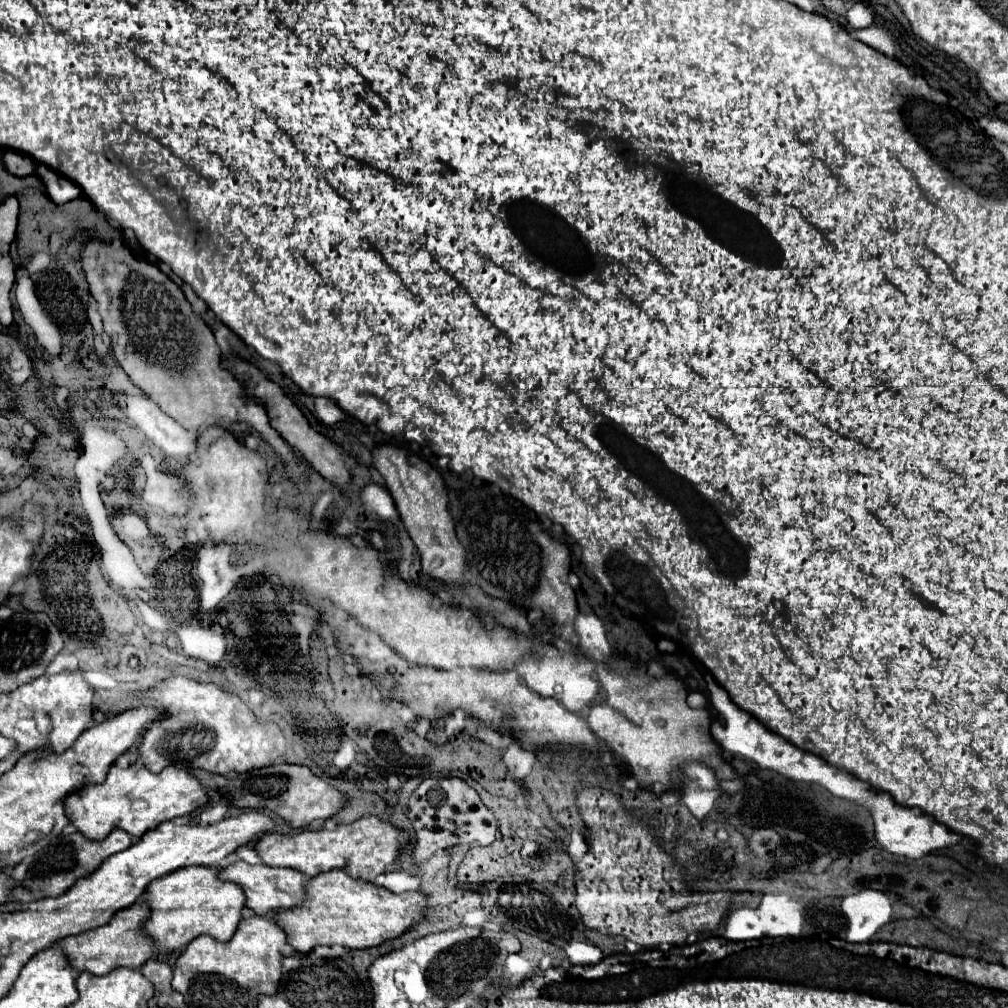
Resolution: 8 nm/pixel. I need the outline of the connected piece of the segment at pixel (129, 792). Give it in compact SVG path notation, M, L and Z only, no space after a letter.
M113 766L107 774L107 780L103 784L89 784L83 786L81 790L77 790L75 794L71 794L65 800L65 810L69 812L71 824L75 824L75 828L89 840L101 840L105 838L113 828L123 828L127 834L131 836L143 836L147 830L155 828L157 824L165 822L165 820L173 820L177 816L185 816L195 812L197 808L205 806L209 802L207 790L205 786L199 782L199 778L195 778L191 772L187 772L185 768L179 766L169 766L159 774L149 772L145 766L131 766L121 770L119 766Z

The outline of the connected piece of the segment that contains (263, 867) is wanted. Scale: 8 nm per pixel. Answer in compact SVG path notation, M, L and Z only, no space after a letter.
M235 862L229 864L227 868L221 870L219 874L221 880L229 880L229 882L237 882L247 896L245 906L251 908L257 916L265 916L269 918L271 912L279 912L279 910L289 910L301 902L305 902L307 898L307 878L305 874L293 870L293 868L271 868L267 864L247 864L247 862Z

